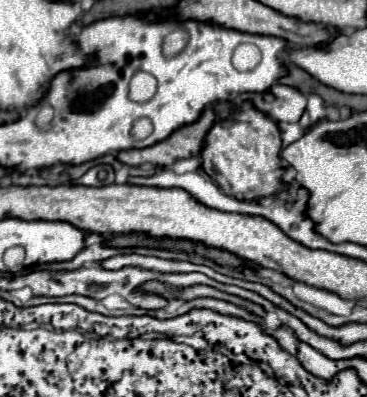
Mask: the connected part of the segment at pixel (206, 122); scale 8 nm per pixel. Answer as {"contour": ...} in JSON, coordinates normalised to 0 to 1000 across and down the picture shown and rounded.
{"contour":[[[564,270],[531,310],[482,325],[455,350],[444,350],[411,370],[324,380],[319,401],[330,411],[362,416],[362,421],[379,421],[390,411],[411,411],[422,421],[460,421],[488,401],[542,390],[553,375],[553,360],[559,360],[559,340],[580,320],[580,310],[586,310],[586,280],[575,270]]]}

